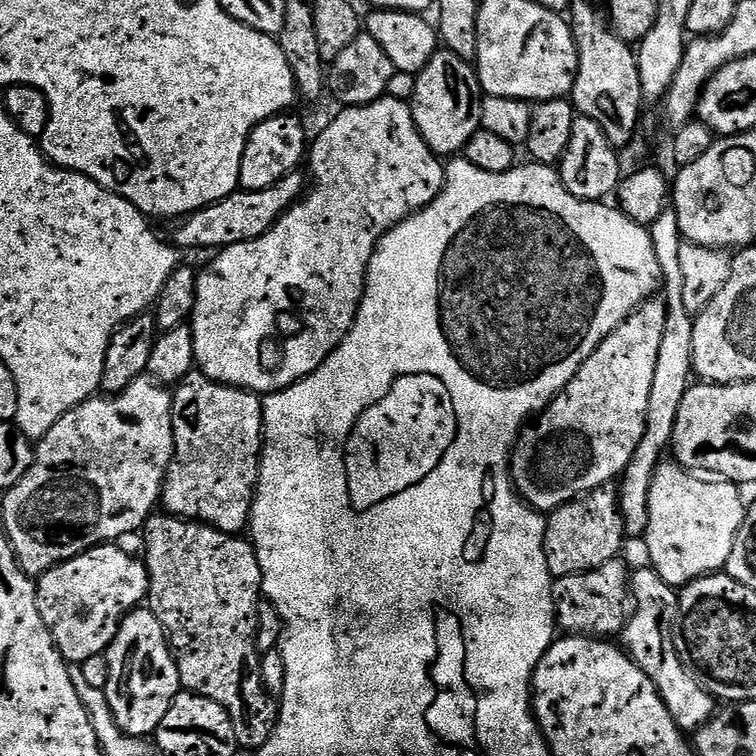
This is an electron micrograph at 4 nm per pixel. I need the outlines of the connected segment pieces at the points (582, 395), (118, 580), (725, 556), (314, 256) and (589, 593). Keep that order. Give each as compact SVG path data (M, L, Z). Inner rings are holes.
M663 299L644 301L596 347L590 358L586 358L563 392L559 392L548 407L535 417L532 423L536 424L529 423L519 433L510 461L512 483L520 493L520 499L525 500L531 508L541 514L551 514L571 500L579 500L596 488L611 485L628 467L630 458L634 458L634 450L638 450L638 442L642 442L666 316L667 306Z
M115 543L99 544L73 560L54 566L49 572L39 577L36 586L36 605L42 614L42 622L50 630L56 643L56 649L68 662L83 662L86 658L103 656L112 645L112 639L120 629L125 616L134 609L141 607L148 598L148 568L143 559L131 556L128 552L116 548Z
M675 462L661 463L656 469L656 479L650 486L650 522L642 540L648 543L651 567L673 588L683 589L684 585L702 576L719 573L727 565L746 511L746 500L740 497L740 492L741 489L731 482L713 482L701 478Z
M381 98L372 104L348 106L340 112L320 132L320 137L310 144L310 160L312 156L312 180L316 185L311 185L310 191L299 202L292 205L276 224L266 234L250 242L238 242L229 248L219 249L216 256L208 264L205 272L201 271L196 277L196 301L192 307L190 327L194 338L194 354L196 355L195 367L216 380L219 384L228 384L232 388L244 388L247 392L267 394L280 392L289 388L291 384L297 384L299 380L305 380L327 356L342 343L344 336L352 328L356 321L356 312L360 309L360 299L364 296L364 279L368 276L370 258L374 254L376 244L393 228L395 224L401 224L414 212L421 212L444 189L445 165L441 157L426 146L426 142L420 137L420 131L412 117L412 109L407 103L400 100L388 100Z
M617 558L589 572L553 579L556 622L565 633L587 634L593 638L612 638L615 632L623 633L630 612L630 568L622 561Z

